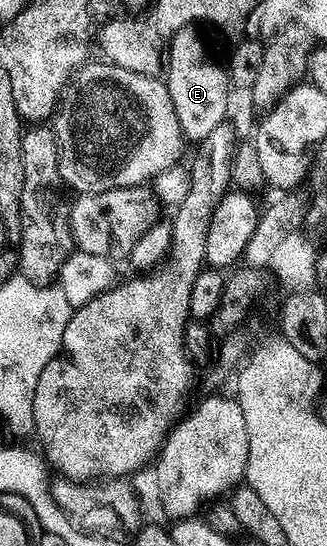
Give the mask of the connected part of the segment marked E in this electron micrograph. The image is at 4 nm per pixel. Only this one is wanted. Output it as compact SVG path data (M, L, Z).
M189 25L178 29L171 37L166 47L166 82L170 101L174 101L174 113L178 113L178 125L180 133L188 141L205 139L213 131L218 129L220 123L227 120L227 97L230 90L228 72L223 66L220 67L208 56L202 40L196 35L197 28Z

